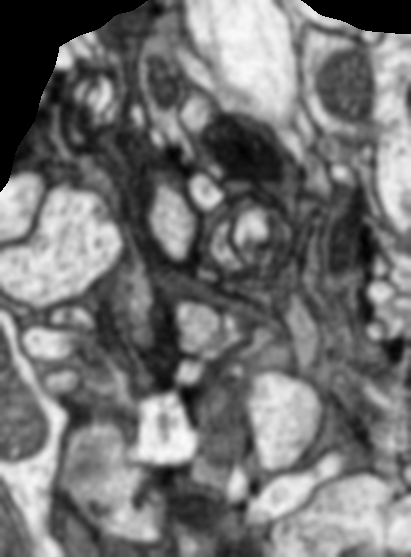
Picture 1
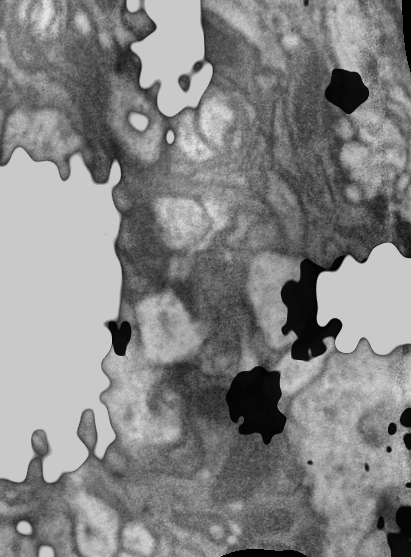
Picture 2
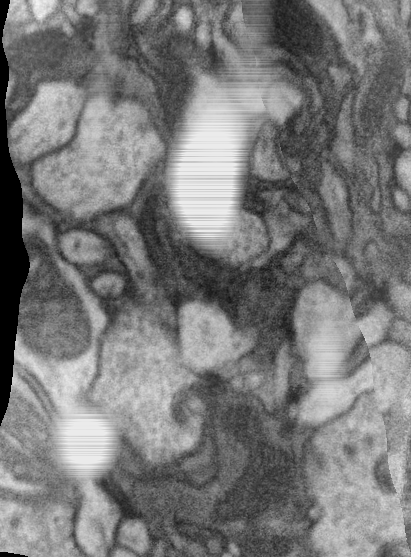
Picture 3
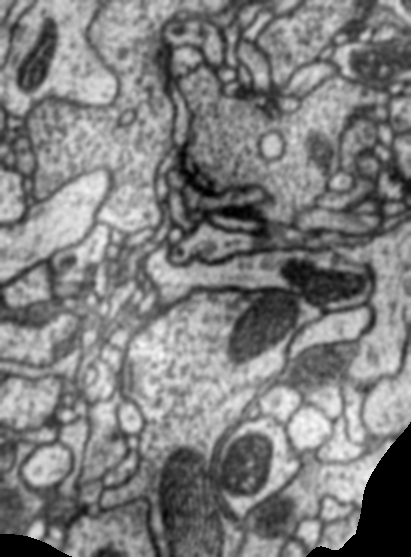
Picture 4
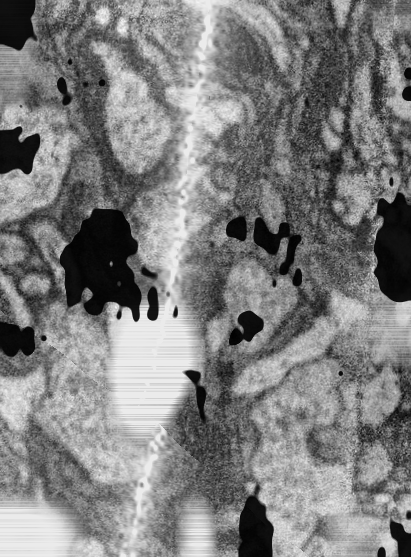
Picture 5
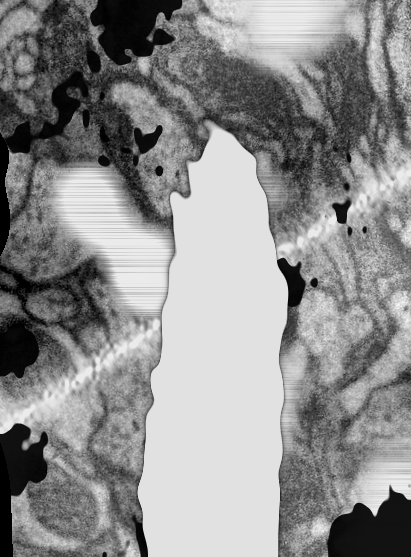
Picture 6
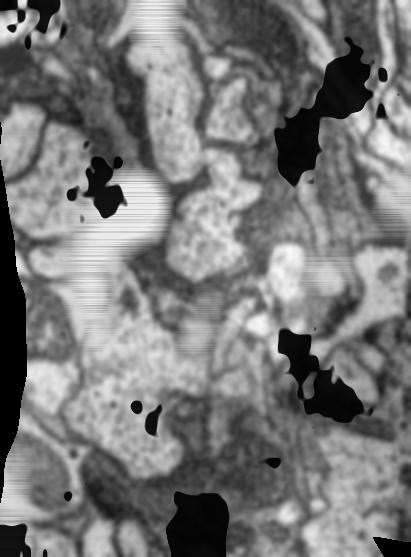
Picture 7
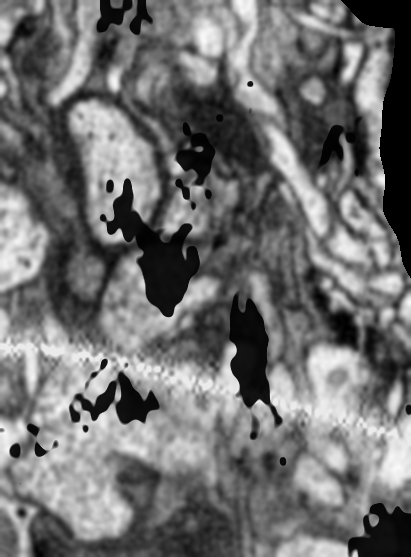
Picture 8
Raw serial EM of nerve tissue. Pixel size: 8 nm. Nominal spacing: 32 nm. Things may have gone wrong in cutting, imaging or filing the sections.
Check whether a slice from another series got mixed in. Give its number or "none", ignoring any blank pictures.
4

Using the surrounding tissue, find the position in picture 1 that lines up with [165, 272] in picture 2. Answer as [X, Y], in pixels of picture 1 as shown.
[173, 374]

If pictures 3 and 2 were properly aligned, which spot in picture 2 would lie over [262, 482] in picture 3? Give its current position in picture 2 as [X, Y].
[251, 459]

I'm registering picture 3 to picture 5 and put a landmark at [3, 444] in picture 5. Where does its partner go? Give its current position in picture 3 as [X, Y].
[51, 423]

